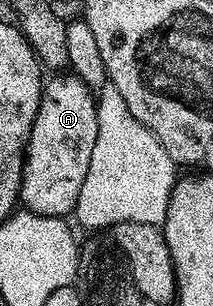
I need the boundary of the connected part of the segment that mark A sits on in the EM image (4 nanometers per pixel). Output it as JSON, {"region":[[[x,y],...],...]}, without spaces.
{"region":[[[72,72],[48,77],[23,160],[19,202],[35,214],[66,219],[67,213],[78,207],[93,144],[97,144],[97,98],[93,90]]]}

